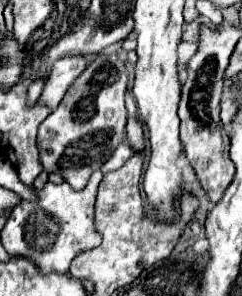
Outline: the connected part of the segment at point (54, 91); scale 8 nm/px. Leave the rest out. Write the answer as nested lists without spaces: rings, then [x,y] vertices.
[[[80,54],[66,56],[66,58],[60,58],[58,62],[54,62],[46,88],[40,96],[40,102],[44,102],[46,106],[50,106],[54,110],[58,106],[58,102],[64,98],[66,90],[74,82],[74,78],[78,78],[86,70],[86,66],[88,66],[88,60]]]

